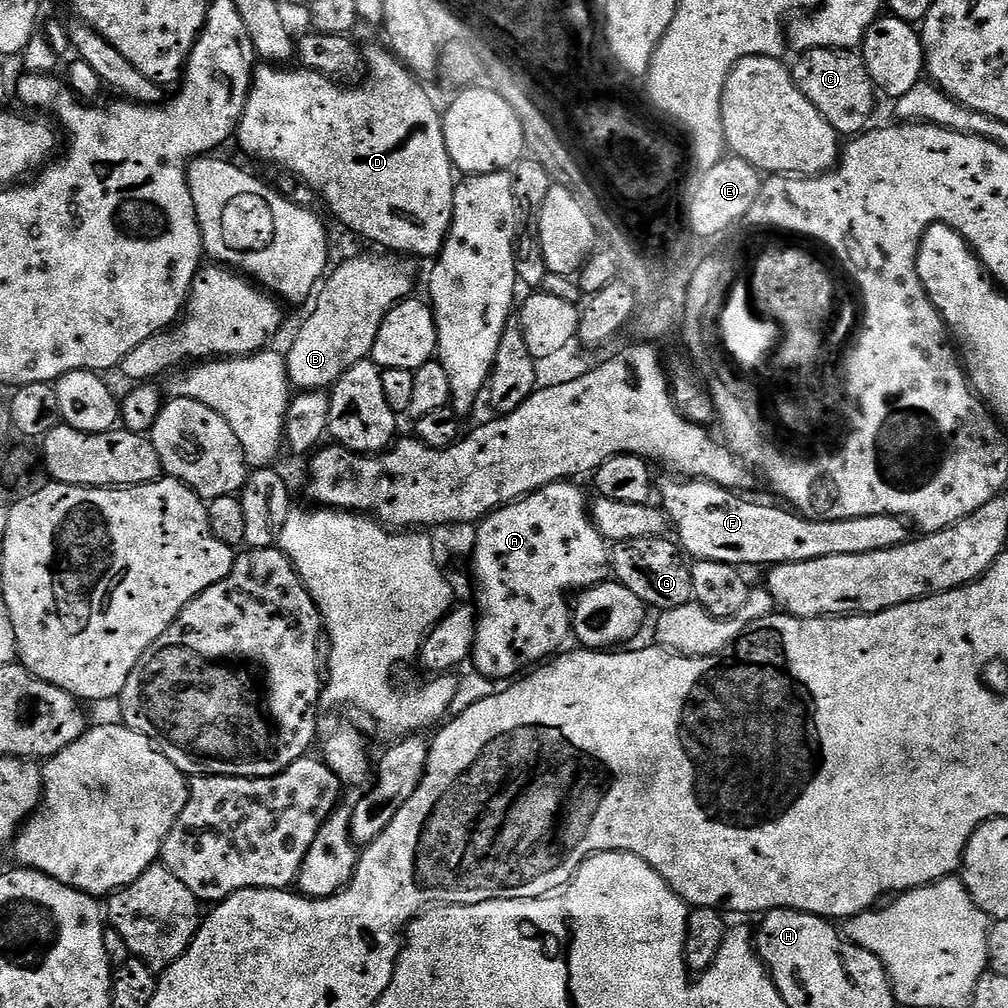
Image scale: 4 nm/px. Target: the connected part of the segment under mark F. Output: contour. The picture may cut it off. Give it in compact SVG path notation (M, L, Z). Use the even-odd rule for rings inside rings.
M668 478L659 481L658 500L665 512L681 549L693 561L709 560L710 562L726 562L737 566L744 564L793 564L794 562L810 562L814 558L834 558L834 554L870 554L874 550L890 549L902 545L910 538L909 525L903 517L890 515L863 516L846 520L808 520L791 509L758 504L746 500L737 491L724 488L720 484L711 484L708 480L691 478Z

